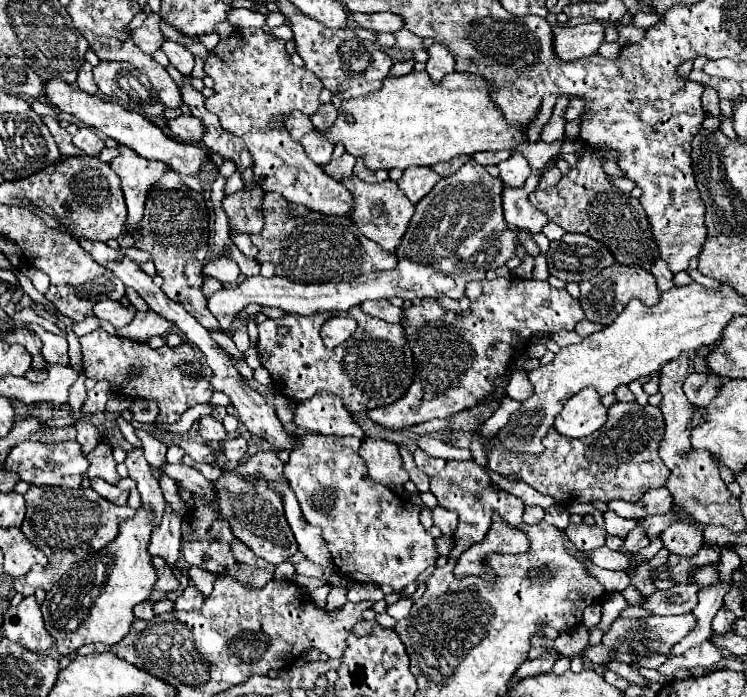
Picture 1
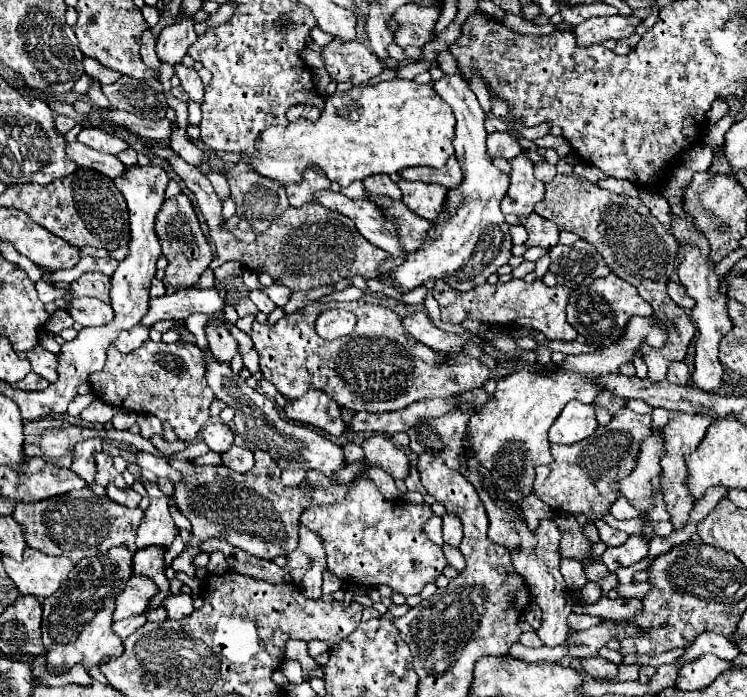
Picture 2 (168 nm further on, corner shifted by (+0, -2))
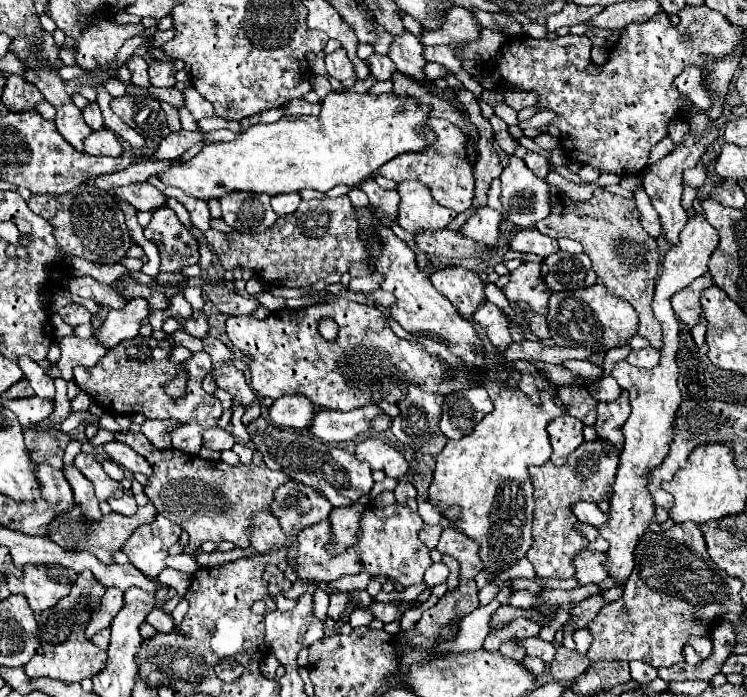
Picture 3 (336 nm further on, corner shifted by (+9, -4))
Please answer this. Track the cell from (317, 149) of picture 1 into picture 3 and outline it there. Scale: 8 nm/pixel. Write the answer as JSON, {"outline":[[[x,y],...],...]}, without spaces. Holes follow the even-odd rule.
{"outline":[[[290,193],[290,195],[276,195],[272,197],[272,209],[276,215],[290,215],[300,203],[300,195],[298,193]]]}

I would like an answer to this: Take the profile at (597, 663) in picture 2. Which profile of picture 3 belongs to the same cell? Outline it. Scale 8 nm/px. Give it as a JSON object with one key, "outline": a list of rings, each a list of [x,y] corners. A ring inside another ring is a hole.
{"outline":[[[562,643],[556,645],[556,655],[550,663],[550,673],[556,681],[574,681],[588,669],[588,657],[582,657],[578,651],[566,649]]]}

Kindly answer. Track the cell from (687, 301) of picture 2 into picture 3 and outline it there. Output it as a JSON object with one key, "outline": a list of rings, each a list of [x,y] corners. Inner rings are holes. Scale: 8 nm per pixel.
{"outline":[[[702,275],[698,279],[694,279],[688,287],[684,287],[682,291],[678,291],[672,297],[672,309],[674,313],[680,317],[680,321],[688,327],[694,327],[696,323],[700,323],[700,295],[704,291],[704,287],[710,287],[710,275]]]}

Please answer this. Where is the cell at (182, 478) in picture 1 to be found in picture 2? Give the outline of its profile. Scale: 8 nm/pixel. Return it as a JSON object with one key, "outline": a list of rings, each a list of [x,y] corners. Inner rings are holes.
{"outline":[[[137,453],[137,465],[155,473],[157,477],[169,479],[171,483],[179,483],[183,479],[177,469],[173,469],[169,463],[165,463],[163,459],[159,459],[155,455],[149,455],[149,453]]]}

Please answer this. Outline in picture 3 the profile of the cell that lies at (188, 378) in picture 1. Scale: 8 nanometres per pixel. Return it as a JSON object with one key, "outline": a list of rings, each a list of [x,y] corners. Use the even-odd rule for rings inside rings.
{"outline":[[[138,335],[134,339],[126,339],[116,347],[112,347],[102,359],[98,359],[94,367],[76,367],[74,383],[108,413],[120,413],[120,415],[142,413],[146,419],[178,419],[184,425],[178,425],[174,429],[172,447],[198,455],[202,449],[202,431],[216,427],[218,419],[222,417],[220,401],[202,389],[202,379],[212,369],[210,355],[200,351],[186,361],[188,367],[186,395],[172,399],[164,393],[164,385],[170,383],[170,379],[174,379],[180,365],[168,361],[170,351],[172,347],[166,341],[156,341],[152,337]]]}

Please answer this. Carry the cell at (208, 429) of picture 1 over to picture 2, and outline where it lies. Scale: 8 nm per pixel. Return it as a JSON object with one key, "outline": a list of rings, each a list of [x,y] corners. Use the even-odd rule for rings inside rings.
{"outline":[[[211,421],[201,431],[201,435],[203,435],[203,441],[209,445],[209,449],[215,453],[225,453],[233,445],[233,437],[235,437],[233,431],[221,421]]]}

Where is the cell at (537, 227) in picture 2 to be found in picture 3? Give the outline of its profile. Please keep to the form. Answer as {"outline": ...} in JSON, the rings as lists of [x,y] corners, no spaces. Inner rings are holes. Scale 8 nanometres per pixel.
{"outline":[[[522,229],[520,233],[514,235],[510,247],[520,253],[536,253],[542,259],[560,251],[556,239],[542,235],[538,229]]]}

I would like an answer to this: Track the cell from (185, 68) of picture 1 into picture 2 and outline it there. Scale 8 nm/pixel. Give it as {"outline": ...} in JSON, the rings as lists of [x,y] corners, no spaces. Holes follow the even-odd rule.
{"outline":[[[183,63],[173,65],[173,69],[175,69],[175,75],[179,77],[181,87],[185,89],[185,93],[187,93],[191,99],[195,99],[197,103],[201,103],[201,99],[203,99],[203,83],[201,83],[197,71],[195,71],[193,67],[185,67]]]}

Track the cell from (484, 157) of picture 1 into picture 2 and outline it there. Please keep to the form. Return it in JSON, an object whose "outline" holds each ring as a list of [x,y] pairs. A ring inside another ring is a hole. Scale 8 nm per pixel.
{"outline":[[[491,133],[487,137],[487,155],[491,159],[503,157],[503,159],[511,161],[519,153],[521,153],[521,147],[519,147],[519,143],[515,139],[511,139],[509,133]]]}

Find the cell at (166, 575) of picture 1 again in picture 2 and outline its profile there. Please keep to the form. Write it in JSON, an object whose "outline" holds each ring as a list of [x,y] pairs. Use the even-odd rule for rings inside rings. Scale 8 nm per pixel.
{"outline":[[[131,575],[123,593],[117,597],[117,607],[113,613],[115,621],[135,613],[147,613],[147,601],[151,601],[151,597],[155,597],[155,581],[151,581],[151,577]]]}

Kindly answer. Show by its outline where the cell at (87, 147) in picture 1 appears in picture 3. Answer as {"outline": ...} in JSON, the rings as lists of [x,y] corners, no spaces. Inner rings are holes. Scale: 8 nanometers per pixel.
{"outline":[[[100,129],[94,131],[86,141],[84,141],[86,153],[90,155],[108,155],[108,157],[120,157],[122,153],[122,145],[118,141],[118,137],[110,131],[110,129]]]}

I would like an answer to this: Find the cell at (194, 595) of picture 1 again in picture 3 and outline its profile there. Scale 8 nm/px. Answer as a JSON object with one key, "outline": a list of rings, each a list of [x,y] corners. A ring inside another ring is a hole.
{"outline":[[[162,609],[150,611],[150,615],[146,615],[146,623],[150,623],[160,633],[170,633],[174,627],[174,619],[170,615],[166,615]]]}

